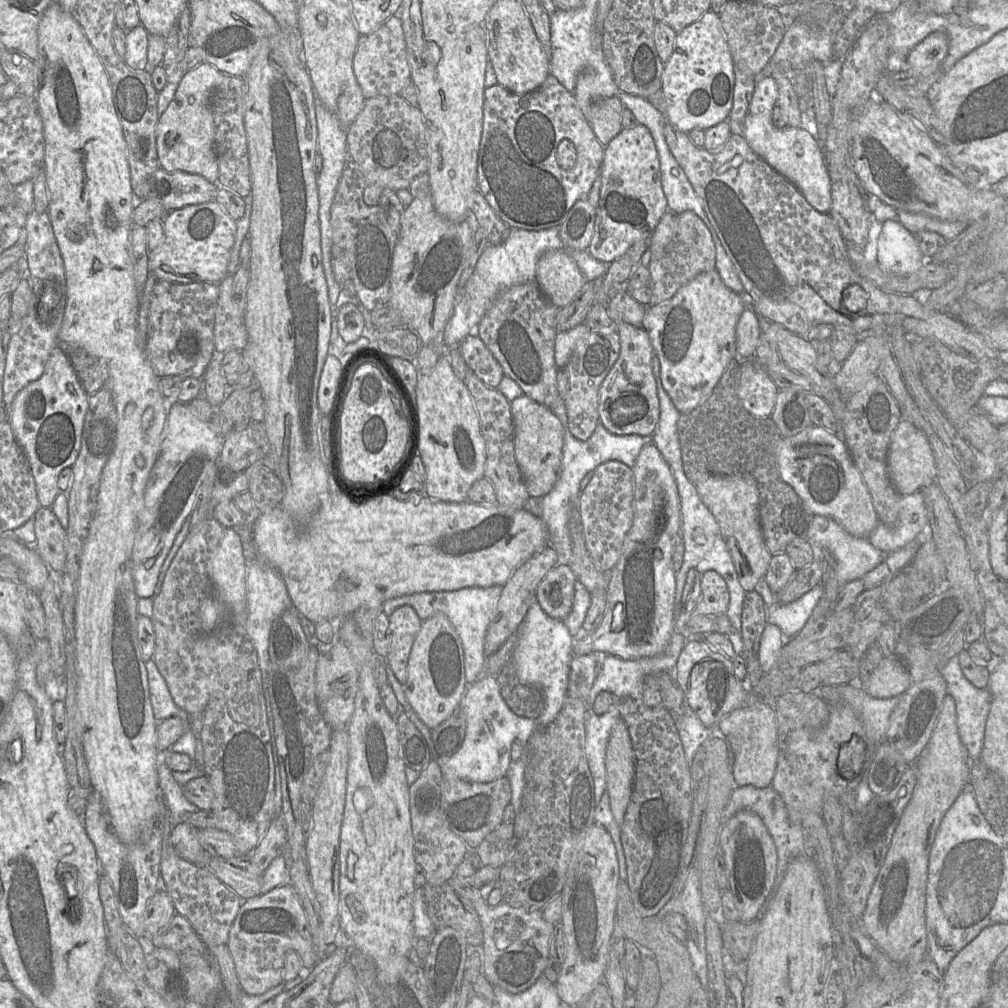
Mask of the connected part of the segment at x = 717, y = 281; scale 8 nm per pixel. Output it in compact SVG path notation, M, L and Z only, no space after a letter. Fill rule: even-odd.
M713 269L681 287L665 303L646 306L641 328L647 332L654 355L659 359L662 386L680 413L690 412L701 405L711 395L729 362L737 358L736 325L749 305L748 295L733 292Z

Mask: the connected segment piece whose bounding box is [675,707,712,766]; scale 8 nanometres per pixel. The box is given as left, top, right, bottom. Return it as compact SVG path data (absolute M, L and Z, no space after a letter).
M687 707L684 714L675 716L675 724L686 760L691 766L695 753L702 743L709 738L712 729L706 727L690 707Z

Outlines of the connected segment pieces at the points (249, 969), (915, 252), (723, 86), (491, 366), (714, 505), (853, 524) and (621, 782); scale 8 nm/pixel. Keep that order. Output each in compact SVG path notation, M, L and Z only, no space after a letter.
M291 883L244 900L231 925L226 945L241 989L249 995L261 995L284 982L285 953L289 949L299 955L303 972L312 969L318 961L304 908Z
M897 220L882 223L877 239L877 264L896 274L910 274L925 263L916 235Z
M707 10L697 21L677 33L673 51L665 63L661 90L666 102L666 120L682 132L706 130L727 120L733 104L734 62L727 44L719 14Z
M468 335L459 344L466 365L487 386L497 388L503 370L479 336Z
M710 475L695 486L701 500L720 527L740 585L746 592L757 591L772 555L765 545L761 531L759 490L755 479L750 475Z
M810 425L794 436L781 437L778 469L781 478L794 489L814 515L834 519L848 533L857 537L869 537L878 525L871 495L845 442L827 429Z
M619 719L612 729L606 753L607 791L616 823L621 826L630 801L635 759L627 725Z

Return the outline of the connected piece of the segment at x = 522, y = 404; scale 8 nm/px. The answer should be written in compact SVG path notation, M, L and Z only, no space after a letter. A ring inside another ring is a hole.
M526 395L510 402L514 423L514 451L530 497L544 497L556 484L562 460L564 426L552 410Z

